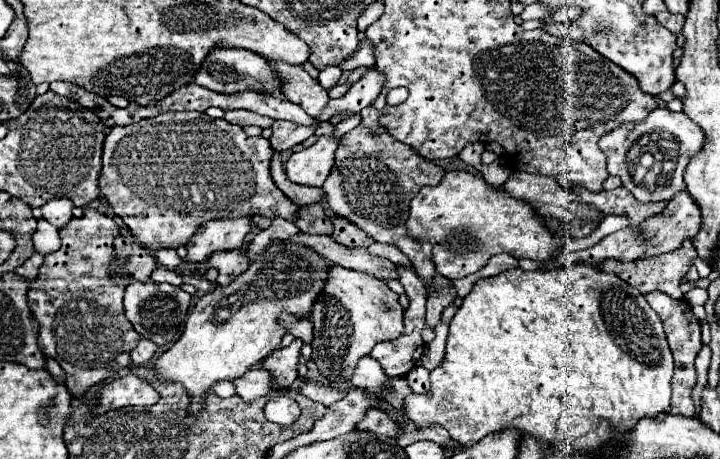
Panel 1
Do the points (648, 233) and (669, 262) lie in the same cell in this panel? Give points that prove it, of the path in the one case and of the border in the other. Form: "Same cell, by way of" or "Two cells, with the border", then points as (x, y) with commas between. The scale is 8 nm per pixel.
Two cells, with the border (601, 268), (603, 262), (608, 259), (617, 259), (619, 262), (635, 262), (636, 259), (675, 251), (684, 242), (684, 239), (690, 238), (692, 240)

